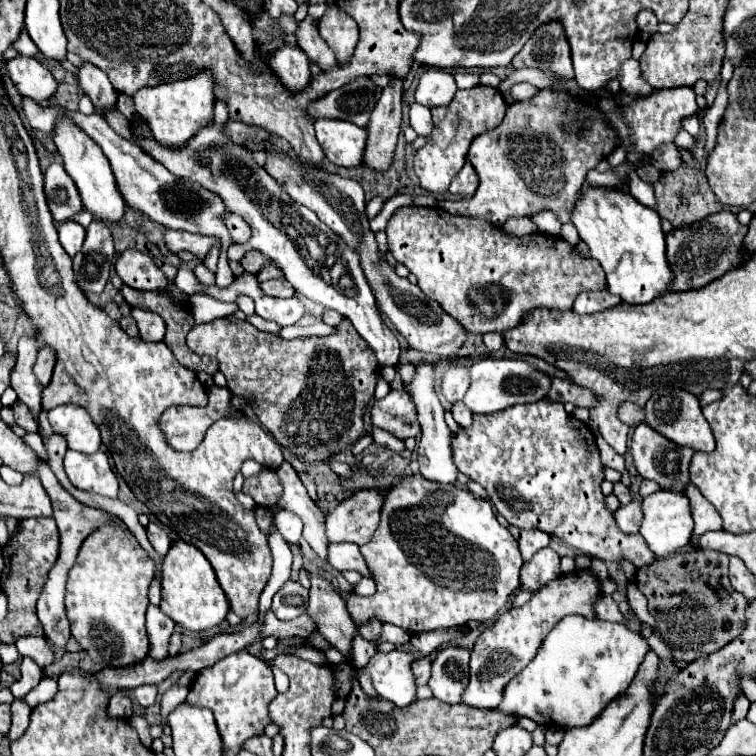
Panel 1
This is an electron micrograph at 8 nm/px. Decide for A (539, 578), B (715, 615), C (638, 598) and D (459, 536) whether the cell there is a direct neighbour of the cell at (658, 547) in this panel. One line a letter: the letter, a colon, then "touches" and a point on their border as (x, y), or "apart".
A: apart
B: touches (672, 554)
C: apart
D: apart

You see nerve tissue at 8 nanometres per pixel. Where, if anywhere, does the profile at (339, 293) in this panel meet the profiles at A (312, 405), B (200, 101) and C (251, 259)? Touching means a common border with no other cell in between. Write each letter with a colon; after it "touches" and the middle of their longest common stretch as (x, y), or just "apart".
A: touches (364, 340)
B: touches (192, 137)
C: touches (259, 251)

